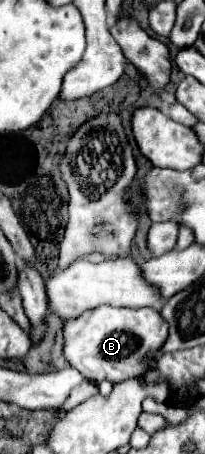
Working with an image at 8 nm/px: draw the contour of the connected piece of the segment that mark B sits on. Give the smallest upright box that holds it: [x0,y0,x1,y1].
[64,305,168,383]

